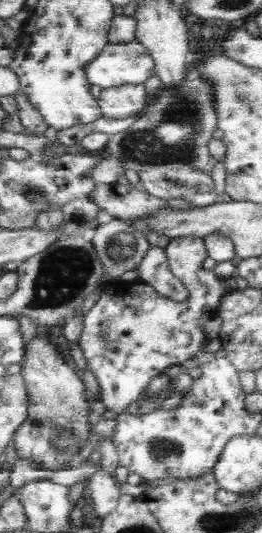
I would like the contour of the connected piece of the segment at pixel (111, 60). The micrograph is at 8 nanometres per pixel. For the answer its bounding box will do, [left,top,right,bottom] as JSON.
[87,39,155,88]

